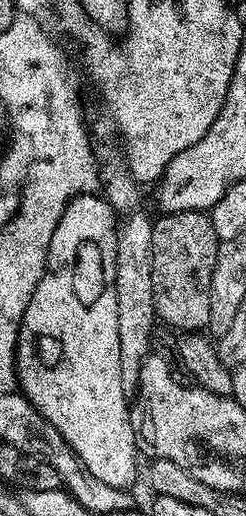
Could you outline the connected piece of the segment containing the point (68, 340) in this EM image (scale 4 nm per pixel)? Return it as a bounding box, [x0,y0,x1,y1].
[18,195,138,490]

